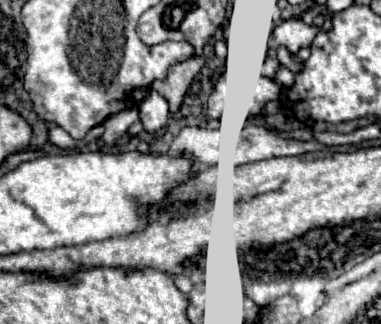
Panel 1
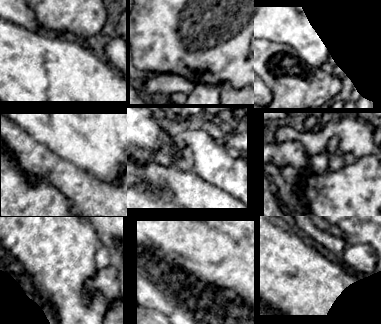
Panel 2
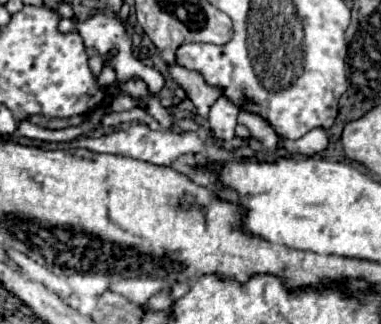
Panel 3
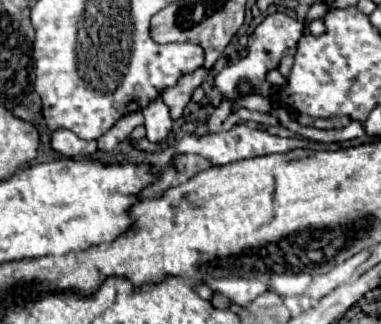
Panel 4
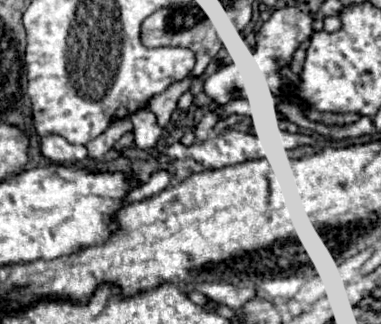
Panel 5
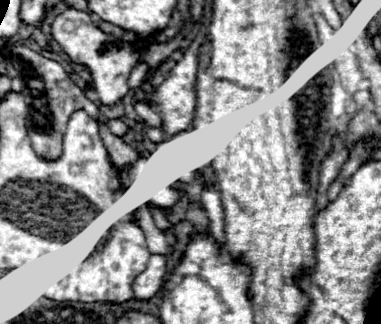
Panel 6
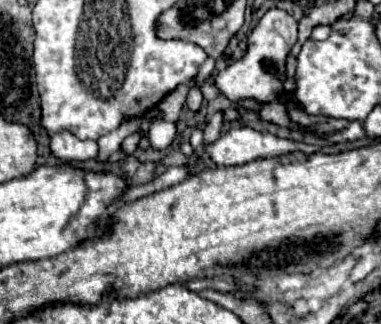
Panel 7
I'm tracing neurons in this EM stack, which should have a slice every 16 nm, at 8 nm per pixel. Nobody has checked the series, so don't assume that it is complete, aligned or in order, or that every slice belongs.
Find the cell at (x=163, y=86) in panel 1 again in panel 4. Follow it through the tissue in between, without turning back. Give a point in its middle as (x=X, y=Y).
(x=177, y=98)

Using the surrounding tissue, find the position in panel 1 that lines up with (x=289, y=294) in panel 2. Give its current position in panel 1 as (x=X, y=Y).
(x=372, y=199)

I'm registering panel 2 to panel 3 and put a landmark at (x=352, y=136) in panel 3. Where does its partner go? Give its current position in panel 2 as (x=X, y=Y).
(x=92, y=21)

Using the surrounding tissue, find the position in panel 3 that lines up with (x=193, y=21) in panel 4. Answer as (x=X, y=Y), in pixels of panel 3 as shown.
(x=187, y=21)

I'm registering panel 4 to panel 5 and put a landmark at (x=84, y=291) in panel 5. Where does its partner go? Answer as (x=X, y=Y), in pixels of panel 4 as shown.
(x=91, y=288)

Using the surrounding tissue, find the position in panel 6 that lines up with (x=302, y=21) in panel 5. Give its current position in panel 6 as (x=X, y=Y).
(x=72, y=15)

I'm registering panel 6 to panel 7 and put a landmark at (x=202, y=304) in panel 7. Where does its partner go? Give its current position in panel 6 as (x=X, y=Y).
(x=342, y=200)

